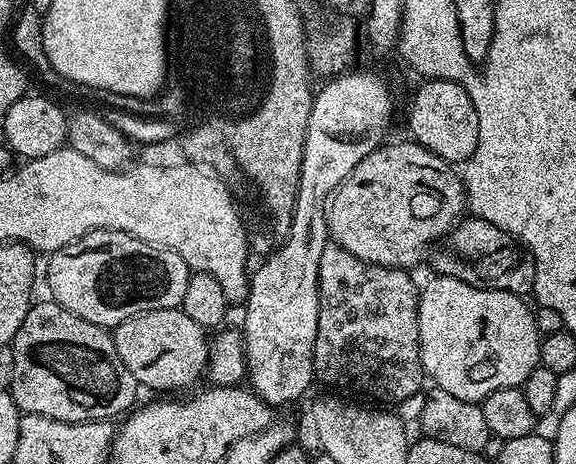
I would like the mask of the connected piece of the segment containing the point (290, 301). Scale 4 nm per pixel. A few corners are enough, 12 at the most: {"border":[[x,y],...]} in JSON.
{"border":[[348,69],[314,92],[293,217],[249,275],[249,387],[316,382],[331,194],[384,142],[391,91]]}

